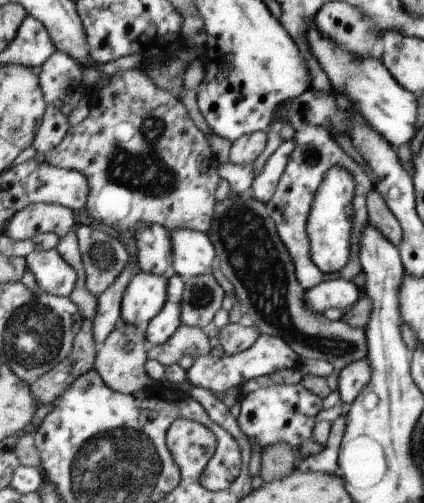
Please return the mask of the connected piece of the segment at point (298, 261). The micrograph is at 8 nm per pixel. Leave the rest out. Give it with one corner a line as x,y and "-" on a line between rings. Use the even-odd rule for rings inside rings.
305,124
305,126
294,130
292,140
293,154
291,154
291,158
289,158
284,172
279,177
273,196
271,196
268,203
264,203
267,214
273,221
275,232
281,239
285,250
292,260
295,278
297,278
297,282
299,282
301,288
304,290
313,289
314,286
322,282
335,279
351,281
361,270
358,261
359,238
361,238
361,230
363,230
363,226
367,224
368,220
365,198
367,192
371,192
371,188
374,188
374,184
371,182
371,178
367,176
367,172
341,150
339,145
327,134
325,128
-
331,166
345,168
353,176
353,182
355,182
353,198
351,198
353,216
351,216
351,238
349,238
350,253
345,266
339,272
335,273
322,271
314,263
310,254
310,238
306,230
306,224
310,216
311,202
313,202
315,193
318,192
319,185
322,184
323,177

